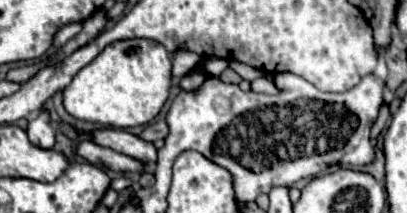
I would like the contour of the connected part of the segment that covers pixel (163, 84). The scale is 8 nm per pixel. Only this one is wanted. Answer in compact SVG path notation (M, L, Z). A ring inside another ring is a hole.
M152 39L114 41L102 49L86 67L82 67L72 83L62 91L64 109L82 121L106 127L138 127L152 121L170 93L172 59L170 53Z

